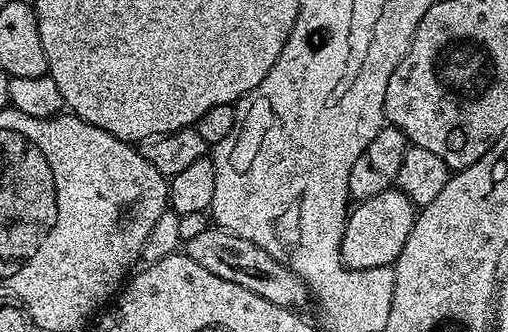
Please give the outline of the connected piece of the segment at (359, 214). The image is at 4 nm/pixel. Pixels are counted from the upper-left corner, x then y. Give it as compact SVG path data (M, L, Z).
M397 188L357 203L349 211L346 220L346 231L342 237L342 262L349 270L367 270L393 264L404 248L404 240L408 240L408 232L412 232L415 217L414 203Z

